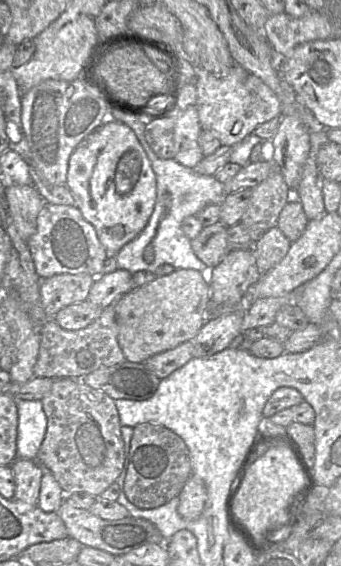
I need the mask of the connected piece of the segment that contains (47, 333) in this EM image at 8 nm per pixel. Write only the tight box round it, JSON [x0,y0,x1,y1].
[34,304,125,378]

